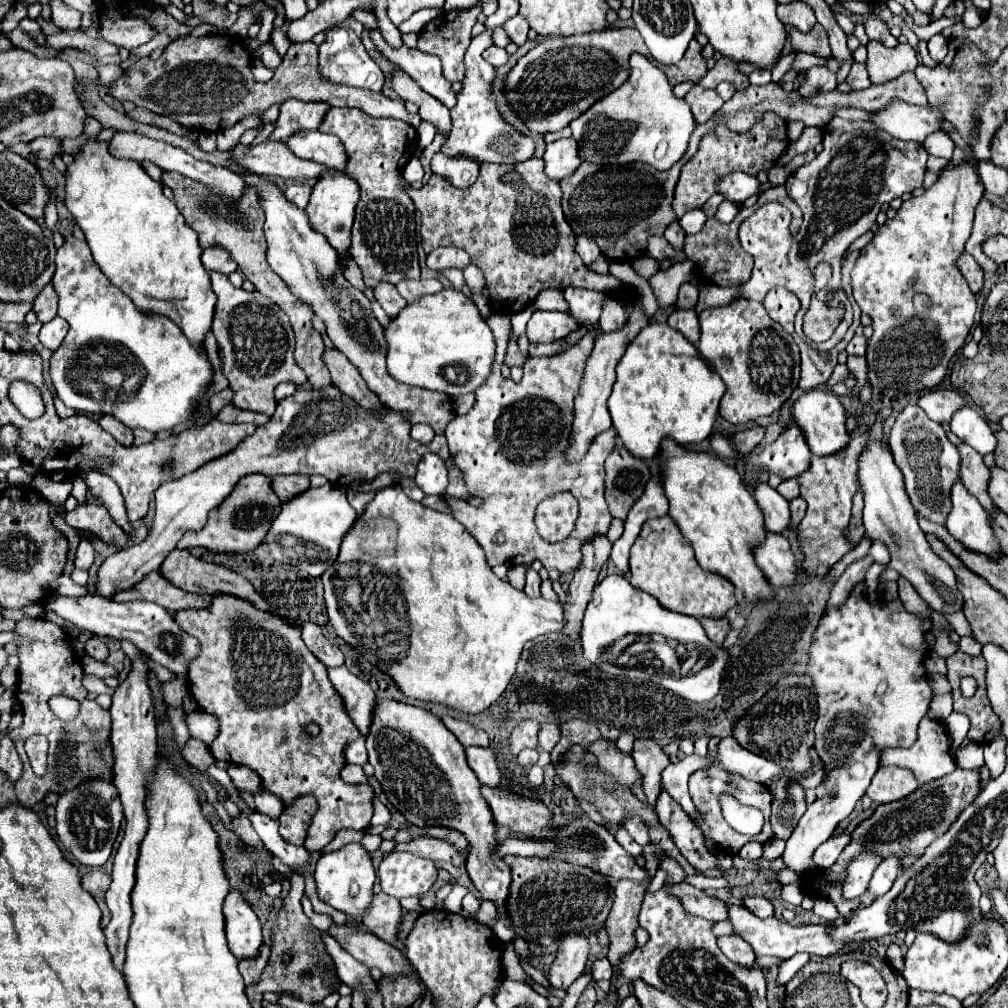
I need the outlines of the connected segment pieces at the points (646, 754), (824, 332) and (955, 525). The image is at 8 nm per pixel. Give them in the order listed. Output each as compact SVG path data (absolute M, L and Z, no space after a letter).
M635 739L631 755L635 759L637 769L643 773L643 791L647 795L649 805L653 807L661 789L661 771L665 771L671 761L655 739Z
M813 293L809 311L803 319L803 331L811 341L827 341L835 327L839 325L844 314L844 306L829 308L823 301L817 300L817 293Z
M961 481L953 483L951 503L953 507L945 525L949 533L971 551L979 551L989 557L999 557L1001 551L993 537L987 511L973 495L969 495L969 491L965 491L965 485Z

